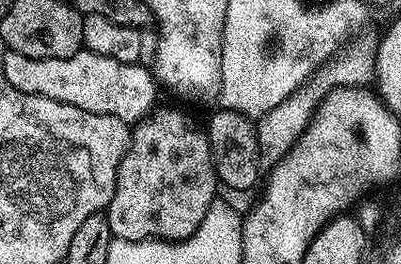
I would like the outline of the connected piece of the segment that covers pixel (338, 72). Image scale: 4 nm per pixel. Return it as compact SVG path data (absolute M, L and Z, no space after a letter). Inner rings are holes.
M344 52L342 56L334 60L333 64L320 69L306 84L295 91L289 99L285 99L277 107L273 107L273 111L269 111L264 117L258 118L259 160L264 166L274 167L295 146L302 136L303 130L307 128L307 124L315 116L315 110L319 108L332 89L367 87L372 84L375 69L374 56L370 52L349 52Z

